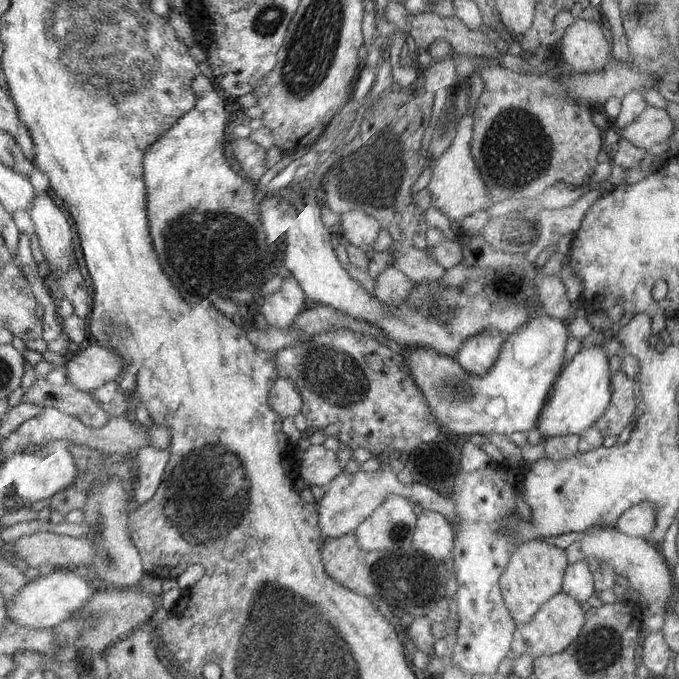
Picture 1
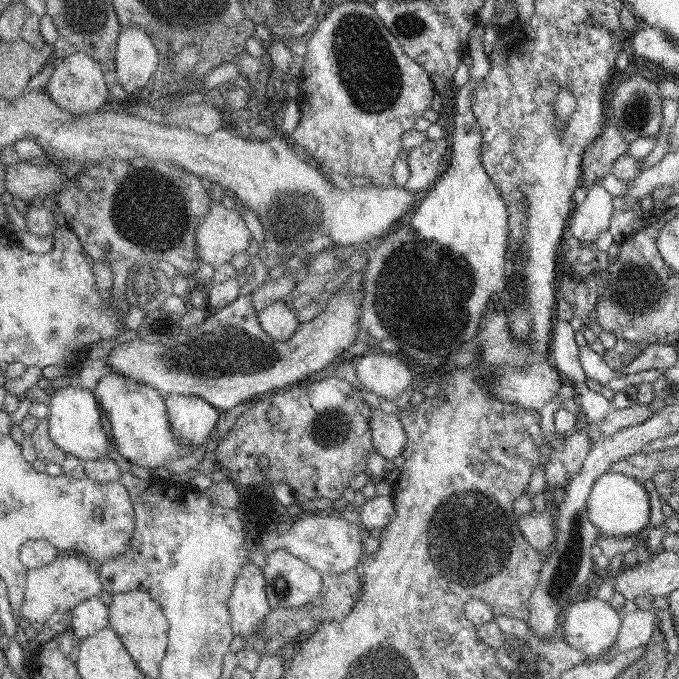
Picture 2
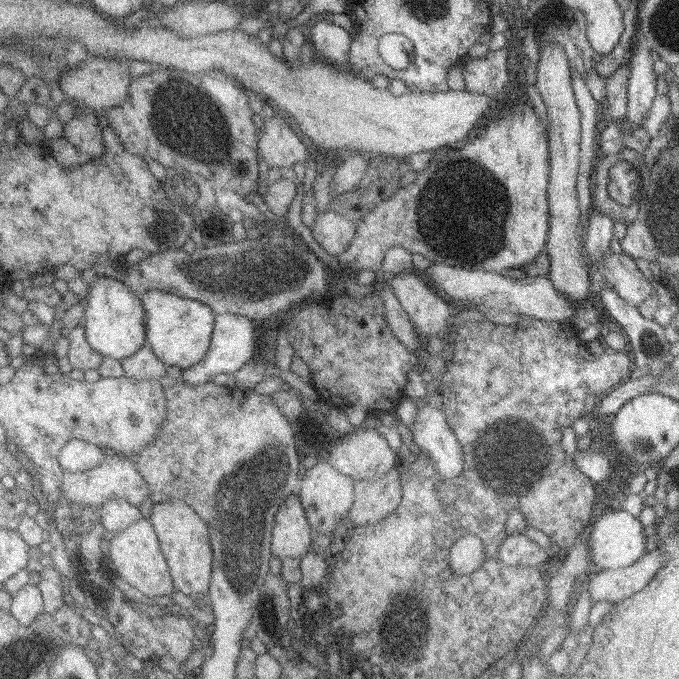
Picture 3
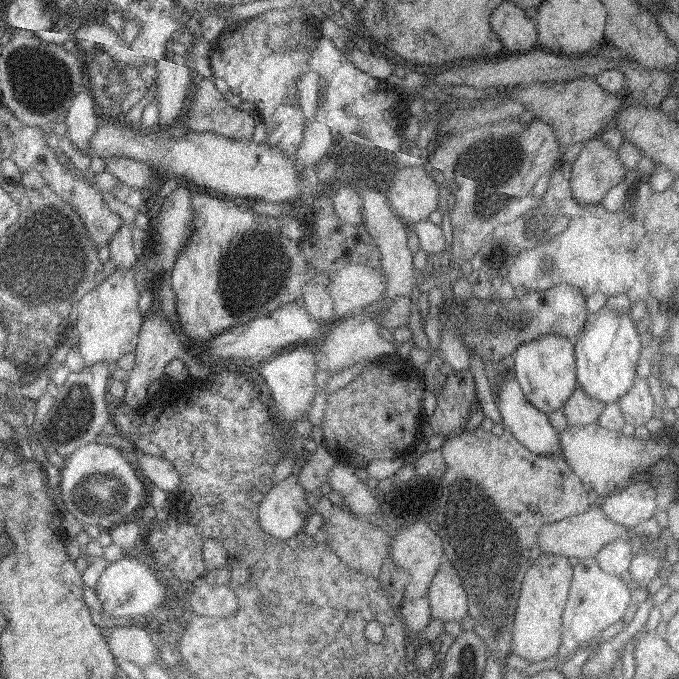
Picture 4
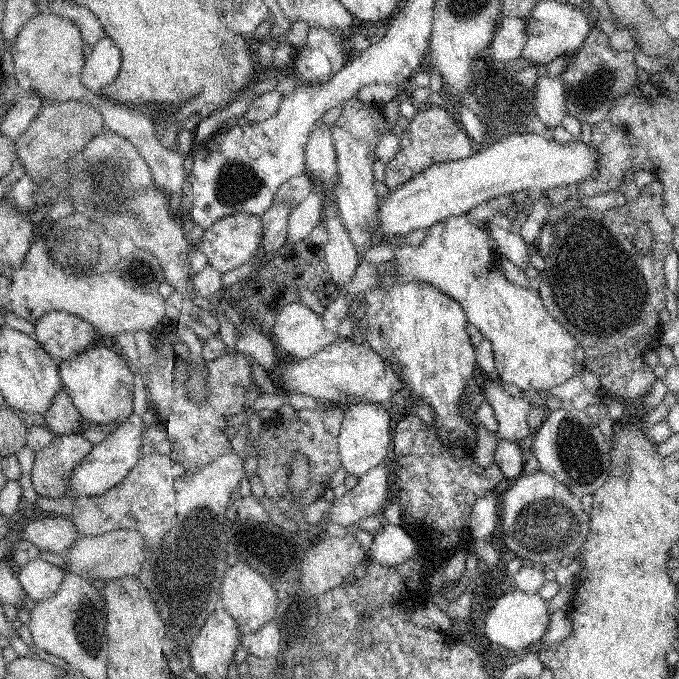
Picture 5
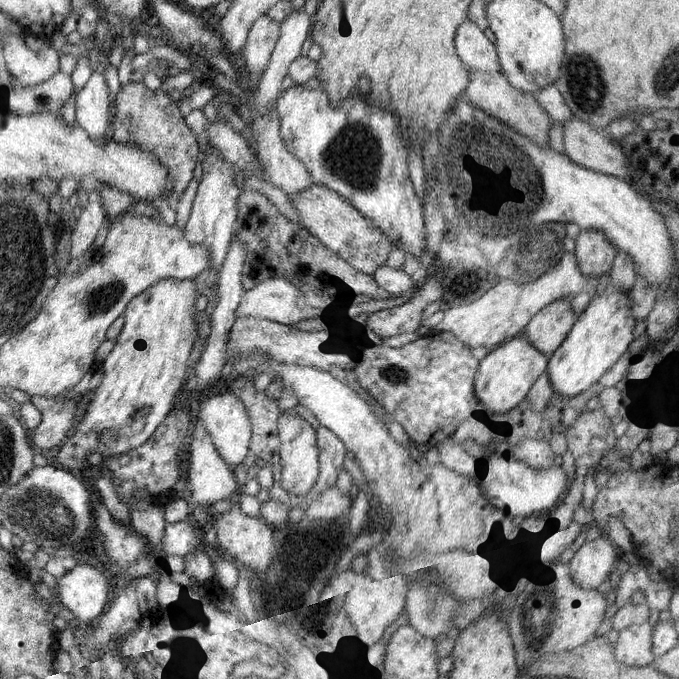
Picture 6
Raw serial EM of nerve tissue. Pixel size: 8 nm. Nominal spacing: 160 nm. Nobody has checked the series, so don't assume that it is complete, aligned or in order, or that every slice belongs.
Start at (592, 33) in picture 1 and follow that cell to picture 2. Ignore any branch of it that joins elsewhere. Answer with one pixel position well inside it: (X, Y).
(78, 87)

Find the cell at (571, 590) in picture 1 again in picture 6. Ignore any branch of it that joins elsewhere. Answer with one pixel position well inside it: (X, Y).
(594, 562)

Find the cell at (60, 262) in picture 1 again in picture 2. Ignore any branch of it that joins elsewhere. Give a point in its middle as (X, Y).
(588, 219)

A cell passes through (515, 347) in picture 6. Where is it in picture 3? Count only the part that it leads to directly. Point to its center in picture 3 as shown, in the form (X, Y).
(179, 329)

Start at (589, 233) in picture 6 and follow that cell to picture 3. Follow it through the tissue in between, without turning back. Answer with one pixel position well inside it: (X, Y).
(84, 133)

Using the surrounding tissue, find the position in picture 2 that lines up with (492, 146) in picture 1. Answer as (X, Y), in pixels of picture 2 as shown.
(177, 206)

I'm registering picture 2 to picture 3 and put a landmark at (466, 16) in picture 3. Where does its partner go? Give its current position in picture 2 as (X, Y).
(411, 99)

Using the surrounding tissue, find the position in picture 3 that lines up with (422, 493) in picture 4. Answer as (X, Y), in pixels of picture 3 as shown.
(314, 435)

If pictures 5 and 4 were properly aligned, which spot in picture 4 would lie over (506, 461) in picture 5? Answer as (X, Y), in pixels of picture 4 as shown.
(147, 428)

